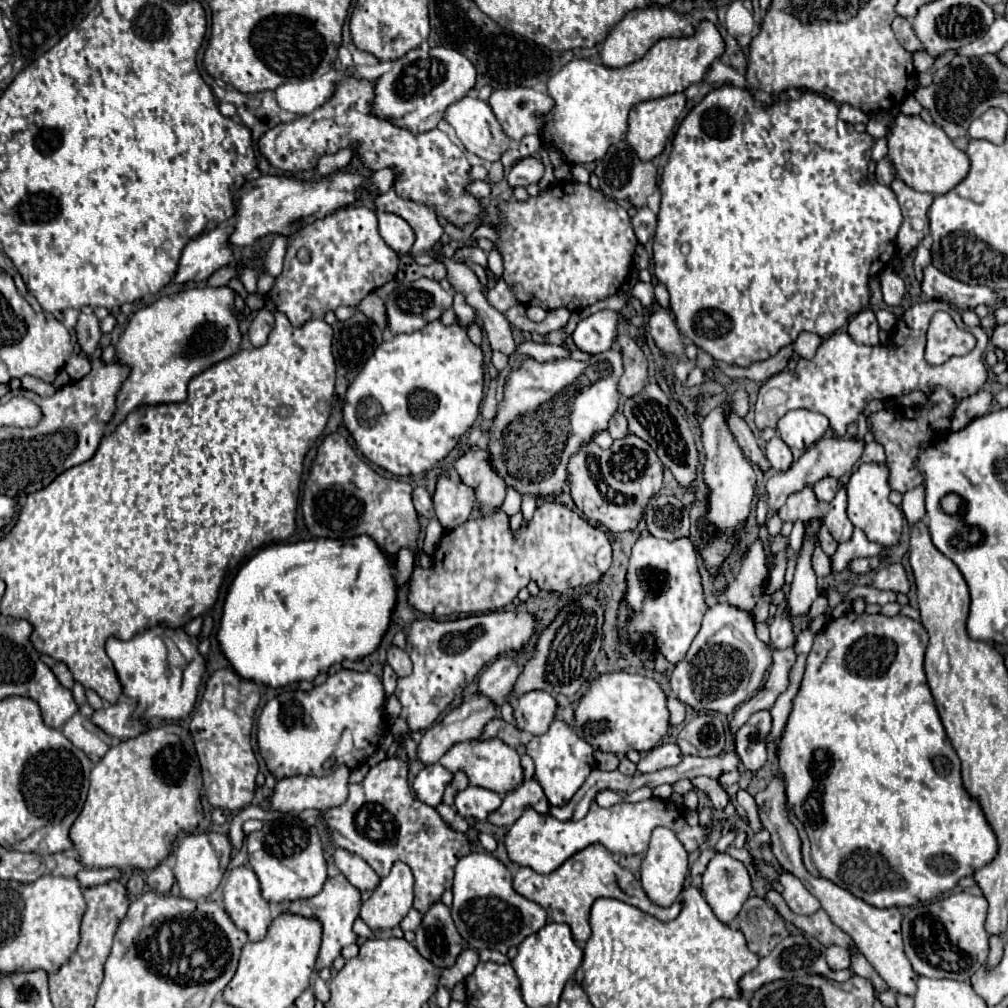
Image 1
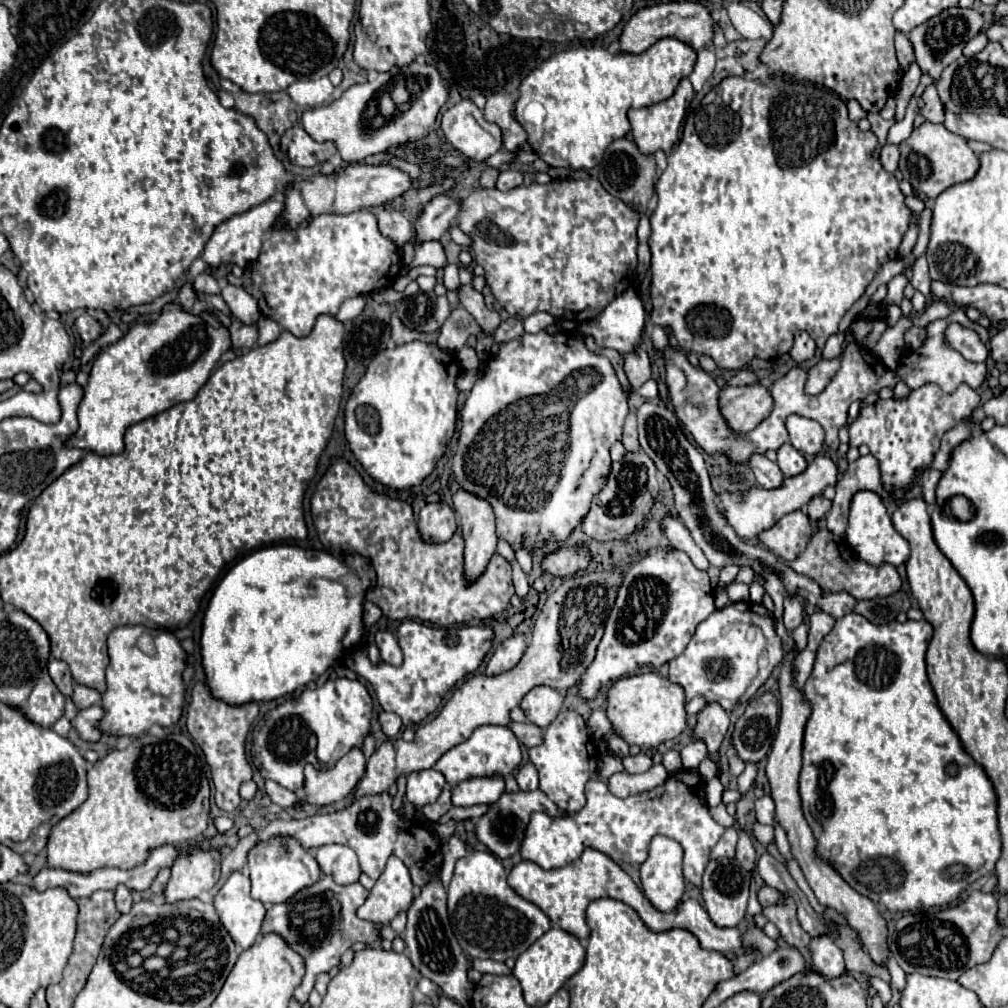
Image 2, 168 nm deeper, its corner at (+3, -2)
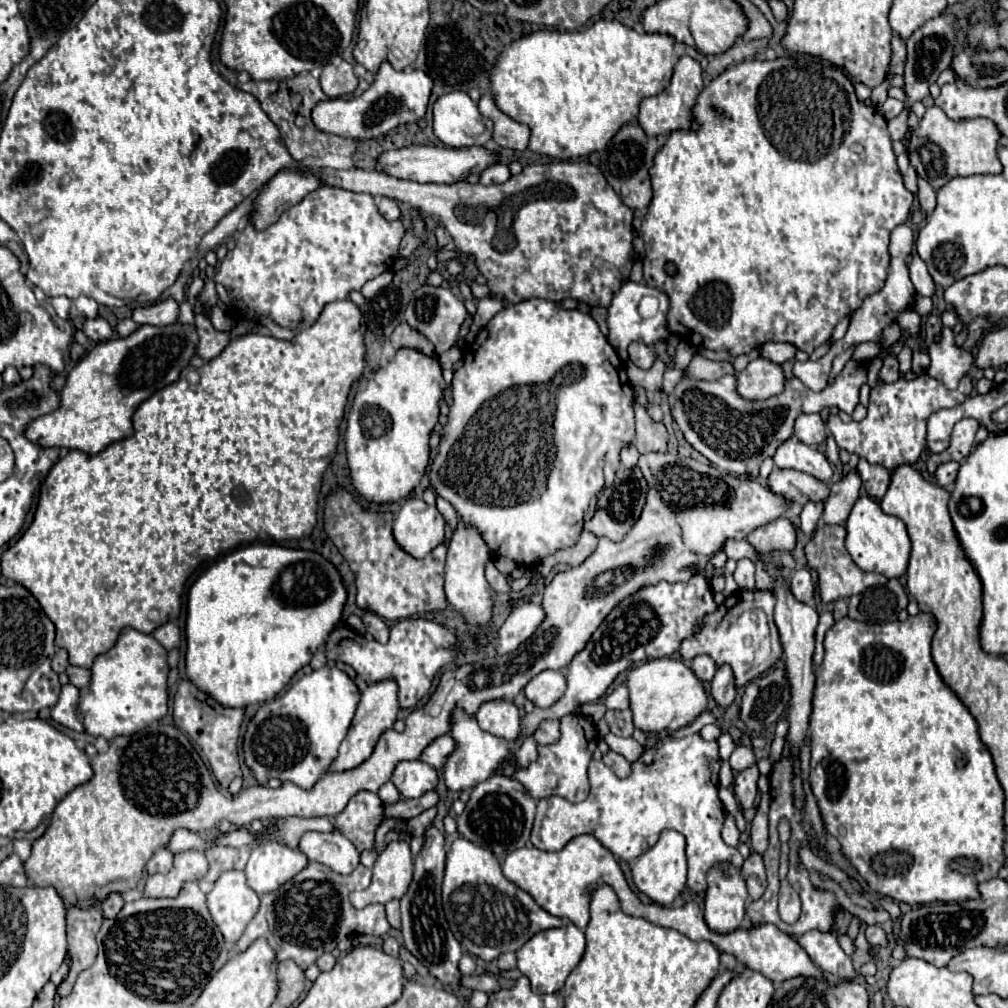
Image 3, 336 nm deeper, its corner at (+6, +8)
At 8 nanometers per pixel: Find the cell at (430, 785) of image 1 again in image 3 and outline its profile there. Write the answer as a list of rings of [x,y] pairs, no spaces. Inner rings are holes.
[[[420,760],[398,762],[390,782],[398,788],[400,796],[404,798],[420,798],[422,794],[430,792],[438,784],[436,770]]]

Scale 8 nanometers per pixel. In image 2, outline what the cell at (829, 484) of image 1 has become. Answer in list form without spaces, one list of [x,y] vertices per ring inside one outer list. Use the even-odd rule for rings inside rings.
[[[815,496],[815,498],[811,498],[811,502],[807,506],[807,516],[815,522],[815,520],[827,516],[827,510],[831,510],[831,500],[827,500],[825,496]]]

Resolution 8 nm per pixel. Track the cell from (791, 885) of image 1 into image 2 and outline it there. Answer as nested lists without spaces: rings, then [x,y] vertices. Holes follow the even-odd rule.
[[[763,886],[763,888],[759,890],[759,902],[761,902],[761,906],[763,906],[763,908],[773,906],[775,902],[779,902],[779,898],[781,898],[781,892],[779,892],[779,890],[775,890],[775,888]]]

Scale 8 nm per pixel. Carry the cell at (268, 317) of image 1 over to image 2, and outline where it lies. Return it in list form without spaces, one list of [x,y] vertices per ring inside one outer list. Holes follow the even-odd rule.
[[[233,320],[229,330],[235,350],[253,350],[257,346],[257,338],[259,338],[257,324],[243,324],[239,320]]]

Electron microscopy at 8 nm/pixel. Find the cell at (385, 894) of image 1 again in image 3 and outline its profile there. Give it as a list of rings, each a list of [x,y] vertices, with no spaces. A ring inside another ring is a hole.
[[[408,840],[390,842],[374,864],[370,886],[362,892],[354,892],[350,896],[352,904],[356,908],[364,908],[374,902],[386,904],[394,898],[402,898],[412,882],[412,868],[414,860]]]

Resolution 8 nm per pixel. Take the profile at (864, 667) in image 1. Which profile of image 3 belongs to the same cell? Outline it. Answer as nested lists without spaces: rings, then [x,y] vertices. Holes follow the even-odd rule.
[[[916,614],[916,616],[910,616],[908,620],[904,622],[886,622],[886,624],[864,624],[864,622],[858,622],[858,620],[852,620],[848,616],[844,616],[842,620],[838,620],[828,632],[826,632],[826,640],[824,640],[824,648],[826,648],[826,654],[824,654],[824,660],[822,664],[816,668],[816,688],[814,688],[814,700],[812,700],[812,716],[810,716],[810,736],[812,736],[812,760],[810,760],[810,786],[812,786],[812,792],[818,800],[818,806],[820,806],[820,812],[822,812],[822,820],[824,820],[824,826],[826,826],[826,832],[830,836],[834,836],[840,844],[842,844],[842,852],[848,856],[848,860],[852,862],[852,866],[858,870],[858,874],[868,882],[868,886],[884,896],[890,896],[894,900],[900,900],[900,902],[906,902],[906,904],[930,904],[930,902],[964,902],[964,900],[972,900],[976,896],[980,896],[978,892],[978,884],[980,882],[986,882],[986,880],[992,880],[998,876],[998,870],[1004,866],[1004,840],[1006,840],[1006,830],[1004,830],[1004,790],[996,778],[996,772],[994,772],[994,762],[992,762],[992,756],[988,752],[988,748],[982,744],[980,740],[980,734],[978,734],[978,724],[974,720],[974,716],[970,714],[970,710],[964,706],[964,702],[948,688],[948,684],[942,680],[934,660],[932,660],[932,652],[930,652],[930,642],[932,642],[932,636],[936,632],[936,618],[932,614]]]

